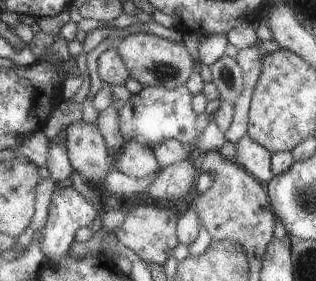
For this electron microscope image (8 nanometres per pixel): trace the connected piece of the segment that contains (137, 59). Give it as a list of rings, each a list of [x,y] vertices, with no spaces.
[[[141,32],[126,36],[118,44],[118,49],[130,70],[131,77],[143,86],[162,86],[162,88],[174,90],[185,85],[195,71],[195,61],[192,60],[183,41],[176,42]]]

